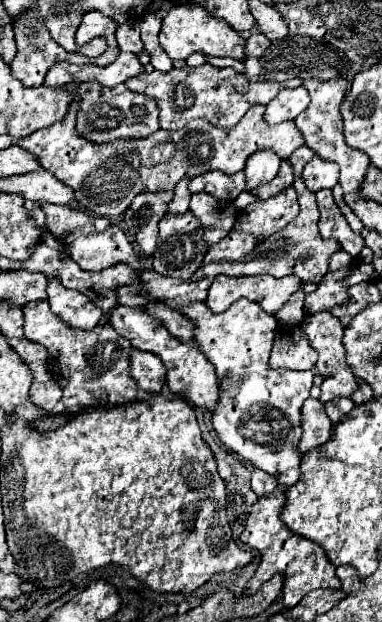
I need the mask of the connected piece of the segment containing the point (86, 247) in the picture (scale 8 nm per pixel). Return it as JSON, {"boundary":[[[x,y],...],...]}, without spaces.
{"boundary":[[[117,223],[109,225],[101,233],[91,233],[75,239],[69,243],[69,247],[65,247],[65,251],[85,271],[101,271],[115,263],[129,263],[131,267],[141,269],[133,245]]]}

